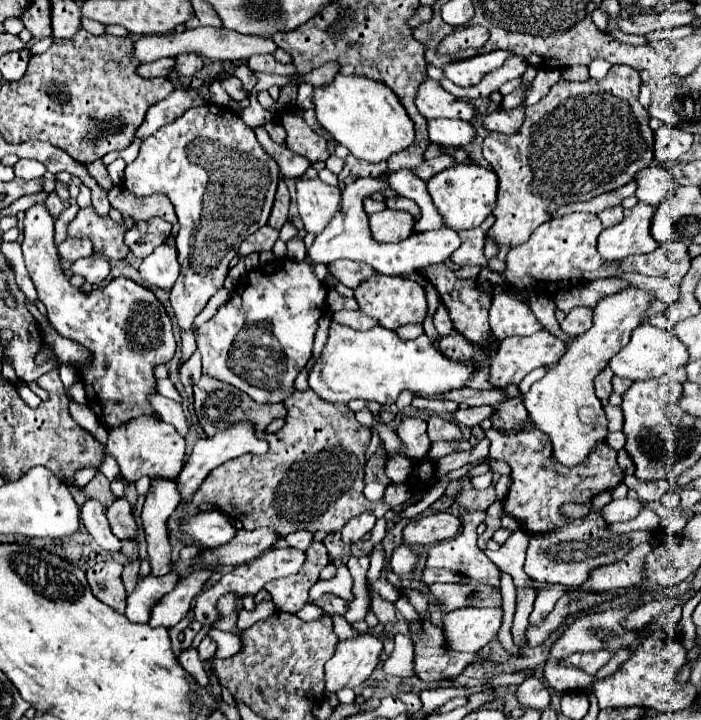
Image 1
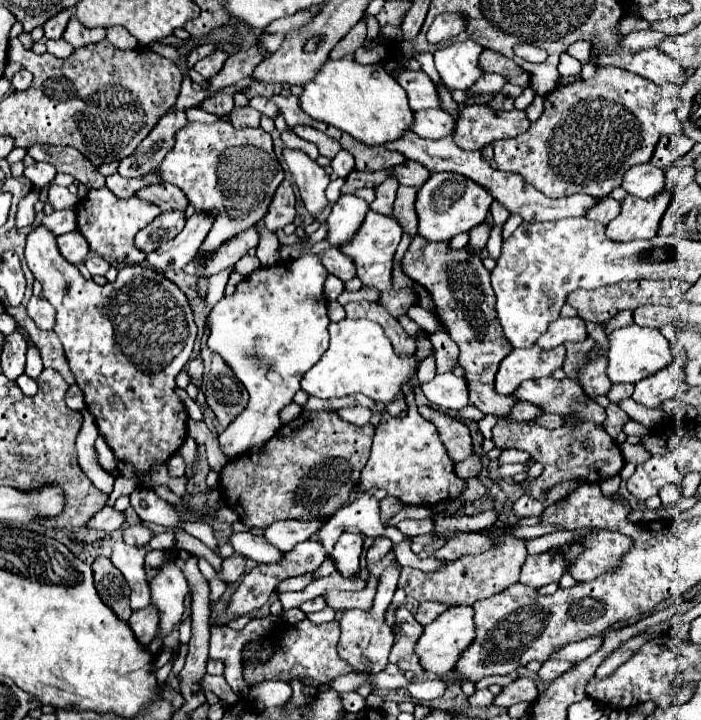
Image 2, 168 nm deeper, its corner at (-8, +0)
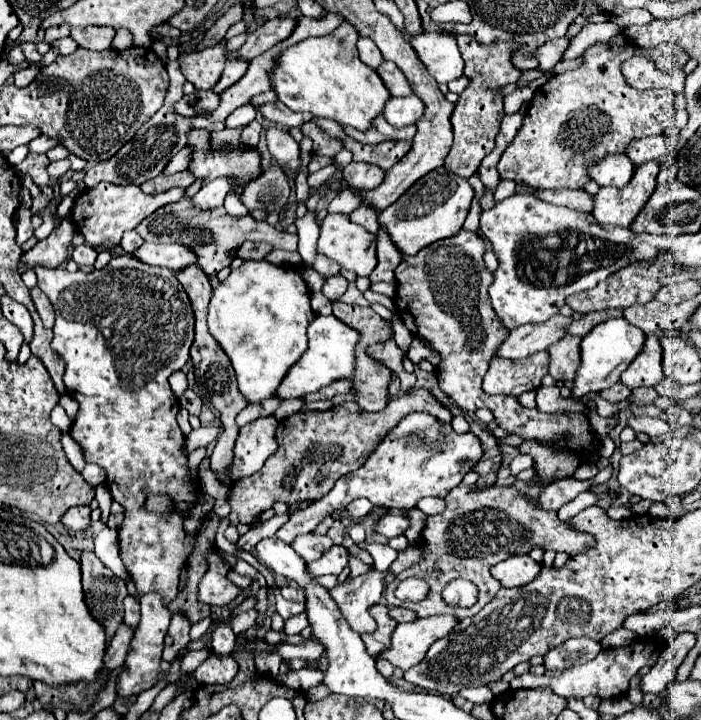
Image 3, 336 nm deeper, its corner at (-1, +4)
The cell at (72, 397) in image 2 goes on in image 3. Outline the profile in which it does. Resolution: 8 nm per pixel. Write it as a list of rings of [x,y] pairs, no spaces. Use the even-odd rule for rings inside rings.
[[[57,405],[53,411],[51,411],[51,421],[61,429],[61,431],[69,431],[71,429],[71,419],[67,417],[65,409],[61,405]]]

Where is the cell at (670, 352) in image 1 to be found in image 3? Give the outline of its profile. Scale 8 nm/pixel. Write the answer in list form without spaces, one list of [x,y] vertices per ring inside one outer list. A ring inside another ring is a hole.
[[[607,319],[605,323],[597,325],[581,341],[581,367],[577,371],[573,397],[579,399],[587,393],[599,393],[601,389],[607,389],[613,383],[617,383],[621,373],[643,351],[643,345],[645,345],[645,333],[639,327],[631,325],[627,319]]]

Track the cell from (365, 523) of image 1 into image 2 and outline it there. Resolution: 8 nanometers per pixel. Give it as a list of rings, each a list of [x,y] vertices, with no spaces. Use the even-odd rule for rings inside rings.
[[[342,533],[334,545],[334,551],[328,555],[334,561],[336,571],[342,577],[352,577],[360,573],[360,555],[362,555],[362,537]]]

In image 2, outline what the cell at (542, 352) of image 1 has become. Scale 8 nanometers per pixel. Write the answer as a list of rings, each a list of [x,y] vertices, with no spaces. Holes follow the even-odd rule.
[[[562,345],[550,351],[542,351],[538,347],[512,349],[500,363],[494,387],[498,393],[510,395],[522,381],[552,377],[552,373],[562,367],[564,357],[566,349]]]

